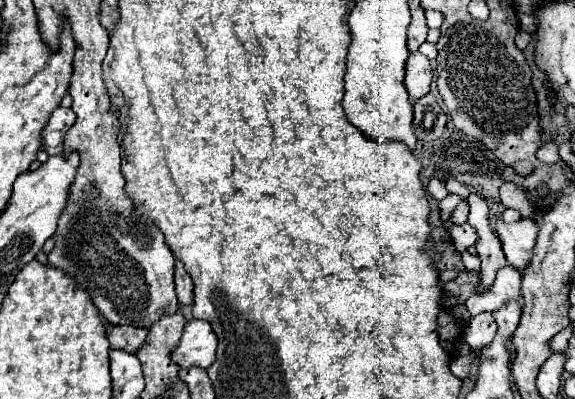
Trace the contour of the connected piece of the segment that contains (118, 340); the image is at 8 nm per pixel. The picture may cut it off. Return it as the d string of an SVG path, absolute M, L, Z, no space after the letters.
M106 324L106 338L110 342L110 348L128 350L134 354L140 348L140 342L144 342L144 328Z

